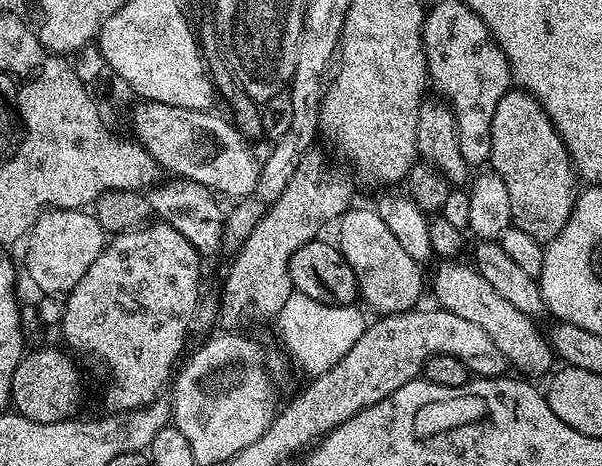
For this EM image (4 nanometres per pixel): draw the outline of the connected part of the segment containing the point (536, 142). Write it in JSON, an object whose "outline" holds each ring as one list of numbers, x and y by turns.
{"outline":[[510,87,499,99,495,119,491,119,488,164,503,181,503,187,507,187,512,224,542,243,559,235,577,202,579,178,565,141,541,104,526,89]]}

